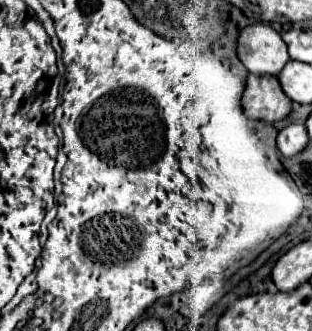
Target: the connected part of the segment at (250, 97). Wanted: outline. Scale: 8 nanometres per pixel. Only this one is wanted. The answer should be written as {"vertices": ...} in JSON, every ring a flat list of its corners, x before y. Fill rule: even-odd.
{"vertices":[[249,75,241,105,249,119,257,119,265,123,283,121,293,111,293,103,281,89,277,77]]}

